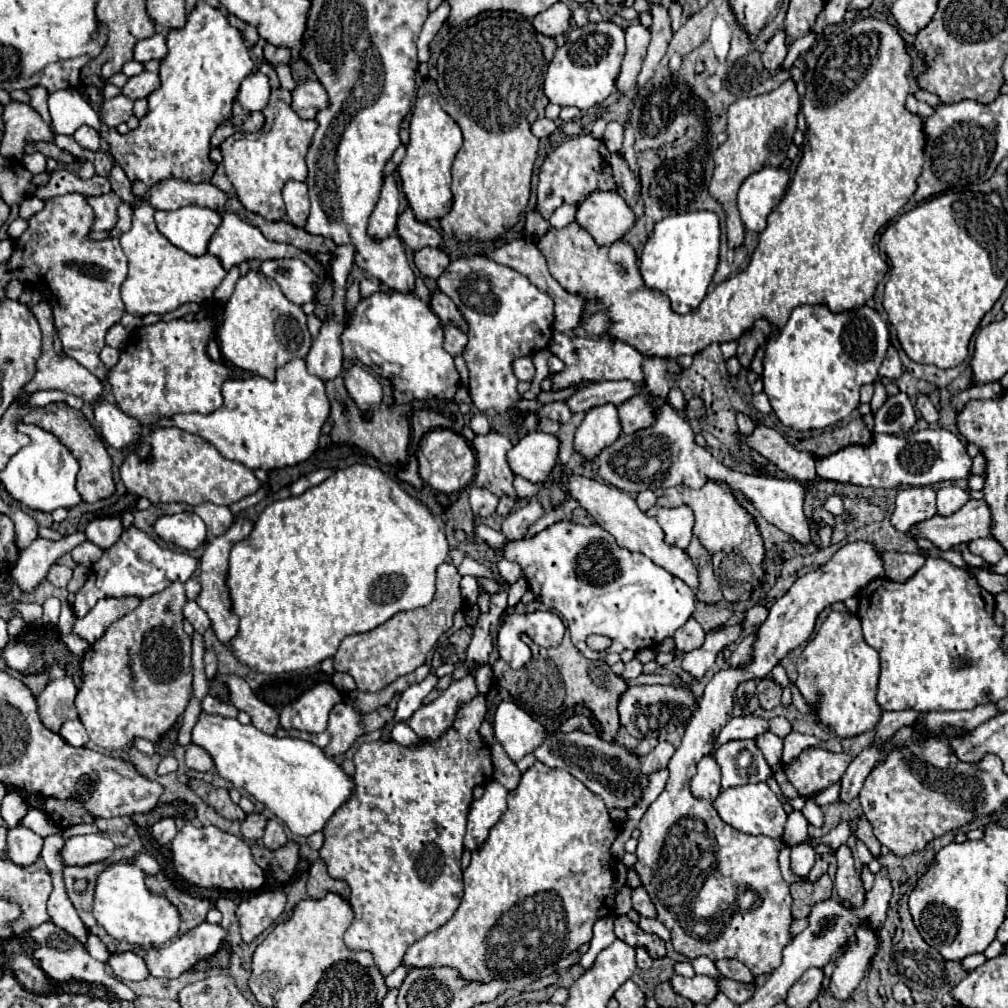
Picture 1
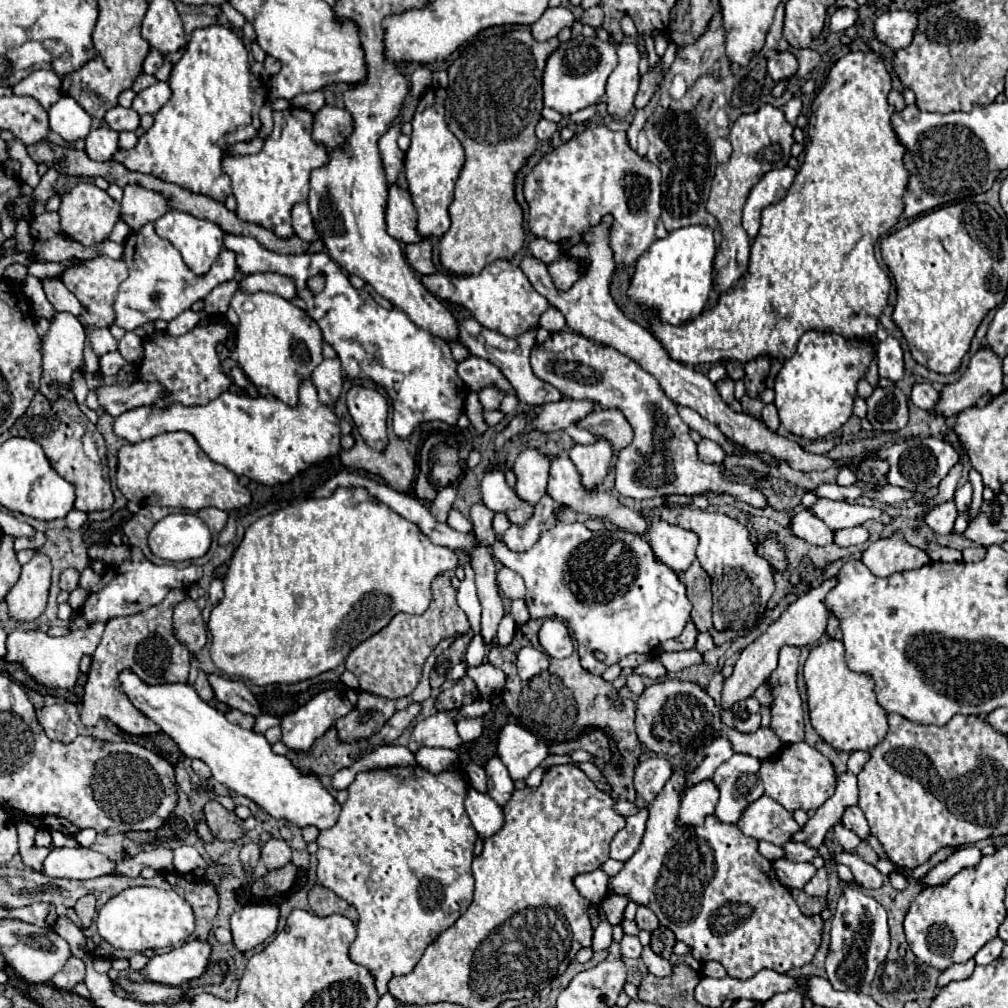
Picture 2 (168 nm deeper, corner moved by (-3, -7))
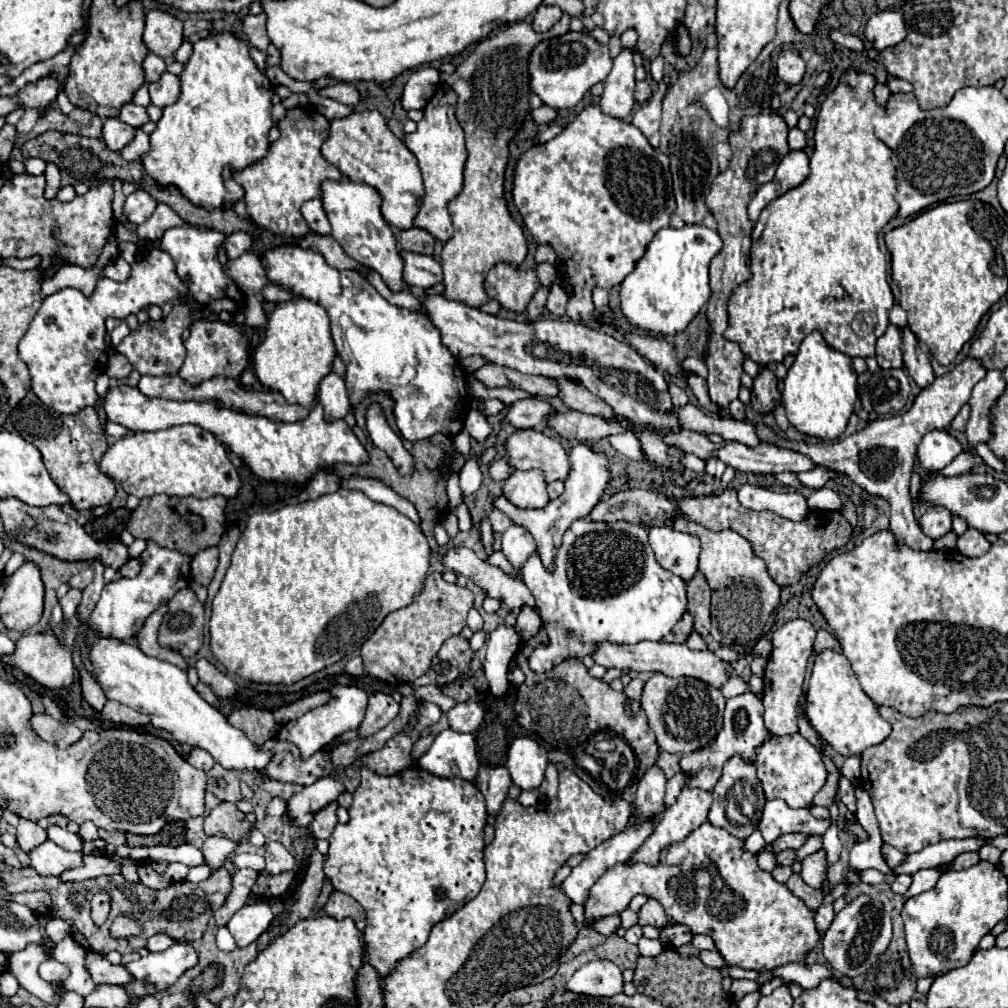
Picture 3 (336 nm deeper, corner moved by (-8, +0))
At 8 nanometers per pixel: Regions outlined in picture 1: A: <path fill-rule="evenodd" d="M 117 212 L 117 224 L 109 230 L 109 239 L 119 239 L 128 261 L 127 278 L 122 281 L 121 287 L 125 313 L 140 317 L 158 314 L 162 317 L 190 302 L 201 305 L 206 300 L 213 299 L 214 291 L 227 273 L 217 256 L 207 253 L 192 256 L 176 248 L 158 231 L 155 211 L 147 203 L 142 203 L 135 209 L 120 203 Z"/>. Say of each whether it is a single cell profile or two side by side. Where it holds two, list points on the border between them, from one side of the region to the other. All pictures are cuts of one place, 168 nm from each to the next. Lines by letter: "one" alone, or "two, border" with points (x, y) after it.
A: two, border (133, 209), (130, 226), (119, 239)

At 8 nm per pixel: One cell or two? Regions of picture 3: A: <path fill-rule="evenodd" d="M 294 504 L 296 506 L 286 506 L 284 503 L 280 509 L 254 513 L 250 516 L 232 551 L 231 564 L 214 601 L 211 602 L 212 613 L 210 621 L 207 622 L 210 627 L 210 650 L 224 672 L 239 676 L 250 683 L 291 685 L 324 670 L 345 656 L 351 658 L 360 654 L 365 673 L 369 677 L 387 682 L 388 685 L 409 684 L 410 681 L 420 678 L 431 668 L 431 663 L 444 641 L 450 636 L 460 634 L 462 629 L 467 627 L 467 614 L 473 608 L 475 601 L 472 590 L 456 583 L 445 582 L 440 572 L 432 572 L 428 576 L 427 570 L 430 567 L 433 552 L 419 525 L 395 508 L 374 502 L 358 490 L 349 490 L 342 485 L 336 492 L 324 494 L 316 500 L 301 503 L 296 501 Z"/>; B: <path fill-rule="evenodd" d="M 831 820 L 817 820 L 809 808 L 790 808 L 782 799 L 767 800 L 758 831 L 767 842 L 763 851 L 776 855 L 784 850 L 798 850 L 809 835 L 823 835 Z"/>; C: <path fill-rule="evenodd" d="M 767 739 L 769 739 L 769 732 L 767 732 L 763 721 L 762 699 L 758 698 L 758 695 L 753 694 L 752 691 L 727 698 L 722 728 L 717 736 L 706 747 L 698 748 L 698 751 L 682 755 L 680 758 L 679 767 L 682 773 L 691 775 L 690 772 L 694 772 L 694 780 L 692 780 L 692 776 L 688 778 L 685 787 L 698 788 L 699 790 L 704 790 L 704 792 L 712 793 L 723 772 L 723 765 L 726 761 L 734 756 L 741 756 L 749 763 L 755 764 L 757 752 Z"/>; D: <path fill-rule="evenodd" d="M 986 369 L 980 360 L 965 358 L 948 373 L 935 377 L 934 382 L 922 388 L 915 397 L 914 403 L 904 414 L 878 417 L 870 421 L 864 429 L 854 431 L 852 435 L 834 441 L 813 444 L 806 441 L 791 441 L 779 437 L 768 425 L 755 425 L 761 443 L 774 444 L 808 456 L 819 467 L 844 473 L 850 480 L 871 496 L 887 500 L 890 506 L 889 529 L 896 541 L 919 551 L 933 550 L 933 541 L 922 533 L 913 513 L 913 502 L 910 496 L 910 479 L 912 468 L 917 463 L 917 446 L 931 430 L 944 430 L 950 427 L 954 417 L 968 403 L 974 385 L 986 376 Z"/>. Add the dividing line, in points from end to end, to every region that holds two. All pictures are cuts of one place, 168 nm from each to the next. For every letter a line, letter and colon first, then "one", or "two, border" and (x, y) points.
A: two, border (427, 575), (411, 601), (403, 607), (392, 611), (375, 628), (361, 646), (360, 653)
B: two, border (809, 834), (798, 831), (783, 833), (772, 842), (766, 843)
C: one
D: one

